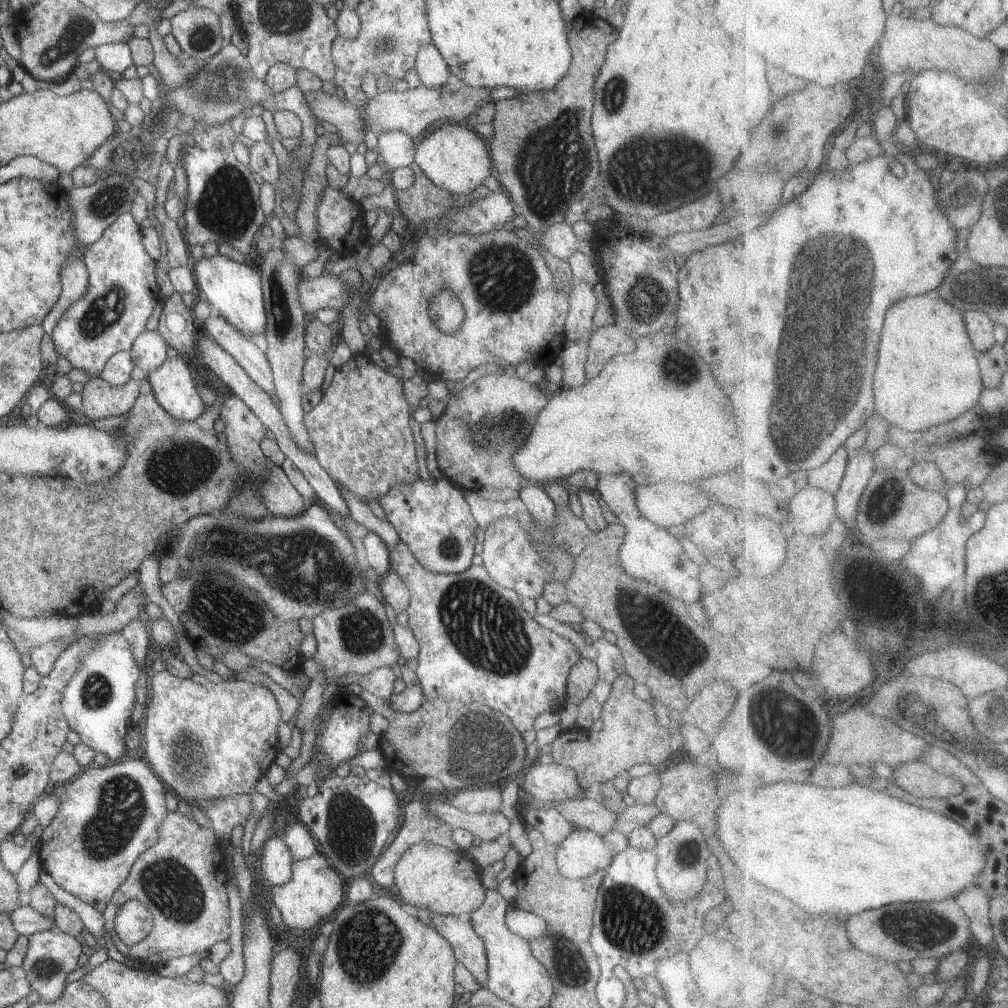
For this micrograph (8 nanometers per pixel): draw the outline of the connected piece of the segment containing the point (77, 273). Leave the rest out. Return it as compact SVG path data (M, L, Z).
M70 257L61 272L61 295L58 302L42 321L41 327L46 335L51 335L57 322L65 315L65 312L78 302L89 287L89 270L84 261L77 257Z

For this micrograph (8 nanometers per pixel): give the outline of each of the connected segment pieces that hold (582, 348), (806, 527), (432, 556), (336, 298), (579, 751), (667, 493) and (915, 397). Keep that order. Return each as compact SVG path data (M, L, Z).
M578 340L578 342L566 342L559 357L562 359L562 387L568 389L578 388L588 380L585 374L585 364L589 342Z
M808 486L792 500L790 520L794 520L792 528L796 528L798 532L806 534L830 532L836 520L836 496L826 490Z
M430 476L422 480L421 477L414 484L397 483L392 490L378 500L381 507L388 514L388 522L396 529L399 540L405 542L414 553L416 560L433 573L460 574L472 566L472 557L479 552L476 542L477 520L471 513L470 505L466 502L465 494L456 489L444 476L440 478Z
M323 274L319 278L303 276L297 284L299 303L303 311L311 318L320 308L334 308L340 313L341 306L349 301L348 289L349 286L338 276L330 276L330 274Z
M628 673L620 674L611 683L610 695L602 705L601 720L604 726L599 732L589 734L574 727L562 731L551 743L550 757L554 758L556 765L567 767L576 774L582 792L589 790L595 782L609 790L613 779L627 773L635 765L666 766L669 764L668 757L674 751L684 749L681 732L674 727L664 729L657 724L654 704L635 697L635 684Z
M640 484L634 494L636 508L658 526L680 526L710 506L710 498L694 484Z
M934 294L902 300L890 310L876 380L878 412L886 420L922 432L960 418L982 400L985 376L968 328L962 310Z

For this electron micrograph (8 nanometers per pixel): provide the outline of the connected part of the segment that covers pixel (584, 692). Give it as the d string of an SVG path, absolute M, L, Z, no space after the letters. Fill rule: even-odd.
M580 659L569 671L566 704L579 706L584 698L592 694L598 680L599 672L596 664L587 659Z

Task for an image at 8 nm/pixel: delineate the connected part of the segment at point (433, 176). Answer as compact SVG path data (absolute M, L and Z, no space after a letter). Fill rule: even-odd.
M443 122L428 138L422 139L415 146L414 163L422 173L438 188L454 195L467 197L488 176L493 175L490 154L486 149L485 139L465 124Z

